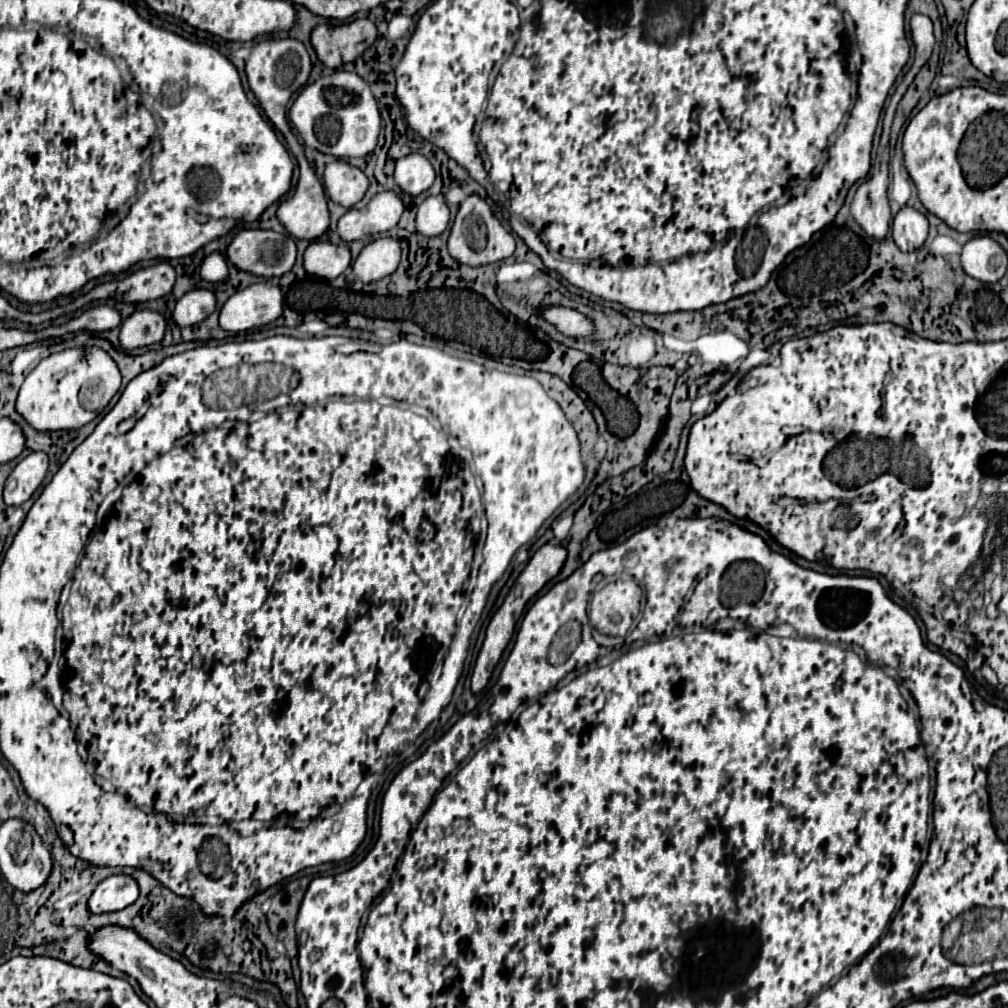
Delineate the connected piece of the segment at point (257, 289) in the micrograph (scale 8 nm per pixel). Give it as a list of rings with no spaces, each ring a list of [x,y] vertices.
[[[250,284],[232,294],[220,310],[220,326],[228,332],[244,332],[270,324],[282,314],[282,292],[270,284]]]

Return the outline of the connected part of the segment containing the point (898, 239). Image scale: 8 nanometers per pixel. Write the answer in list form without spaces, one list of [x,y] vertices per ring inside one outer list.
[[[912,206],[900,208],[892,222],[892,236],[898,248],[904,252],[920,248],[928,236],[926,216]]]

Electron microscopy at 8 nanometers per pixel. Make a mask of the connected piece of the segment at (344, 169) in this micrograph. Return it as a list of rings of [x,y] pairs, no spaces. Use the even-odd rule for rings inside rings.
[[[334,160],[324,168],[324,188],[332,202],[352,208],[368,190],[368,178],[356,166],[344,160]]]

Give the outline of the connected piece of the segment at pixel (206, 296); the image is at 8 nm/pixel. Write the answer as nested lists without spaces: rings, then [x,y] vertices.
[[[194,288],[186,292],[172,312],[178,326],[192,326],[206,320],[216,308],[216,296],[210,290]]]

